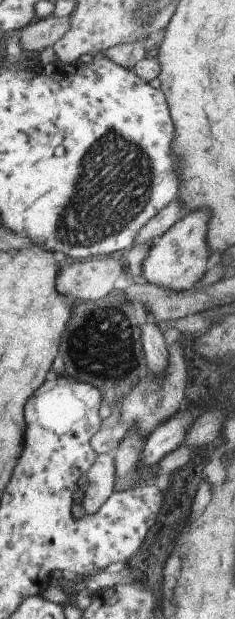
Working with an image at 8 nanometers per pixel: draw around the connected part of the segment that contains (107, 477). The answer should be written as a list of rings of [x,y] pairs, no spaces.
[[[113,453],[98,454],[84,475],[88,485],[83,492],[81,506],[84,508],[85,515],[91,516],[99,510],[113,491],[115,478]]]

